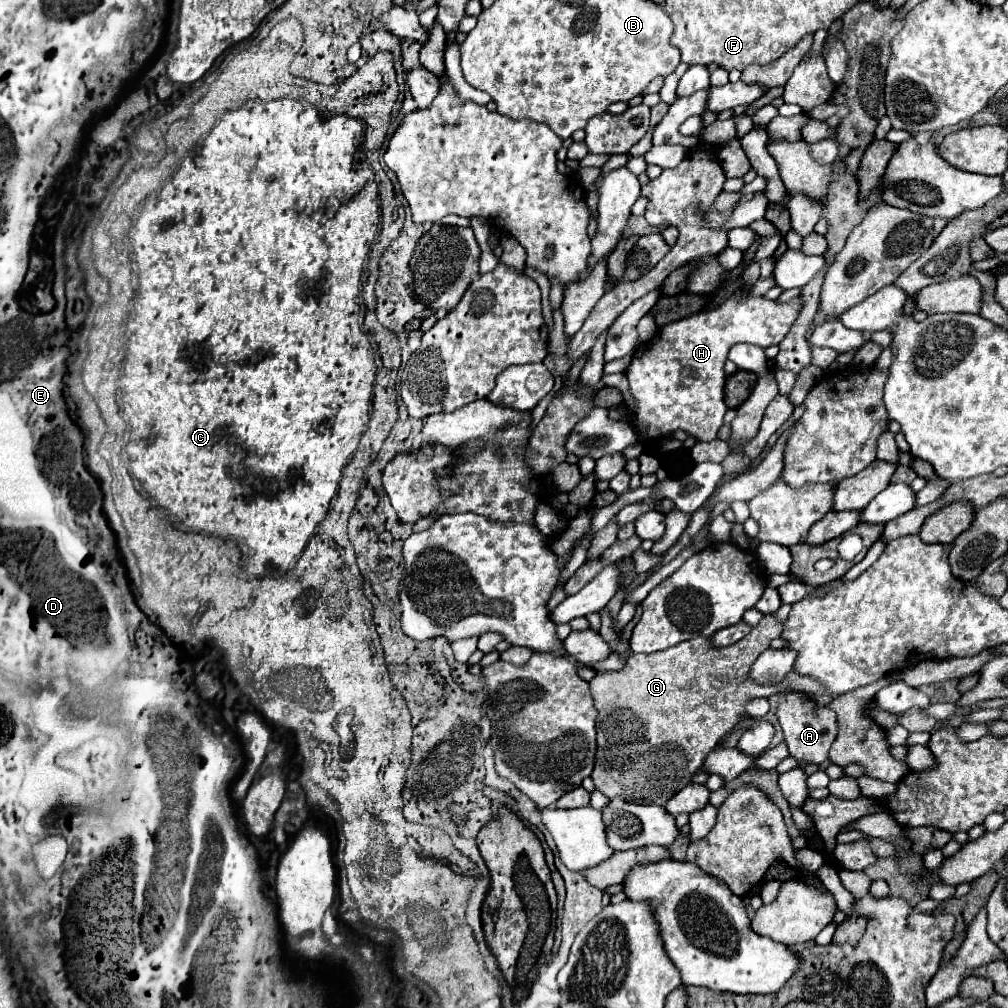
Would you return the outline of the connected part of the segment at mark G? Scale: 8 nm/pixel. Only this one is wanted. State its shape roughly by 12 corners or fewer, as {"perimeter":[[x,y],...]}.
{"perimeter":[[709,638],[589,682],[591,774],[607,798],[665,806],[747,700],[817,694],[795,672],[747,678],[779,638]]}

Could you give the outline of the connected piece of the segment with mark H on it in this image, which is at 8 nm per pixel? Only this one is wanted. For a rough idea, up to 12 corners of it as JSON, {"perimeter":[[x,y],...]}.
{"perimeter":[[737,290],[659,328],[627,368],[633,428],[715,440],[725,362],[803,308]]}

